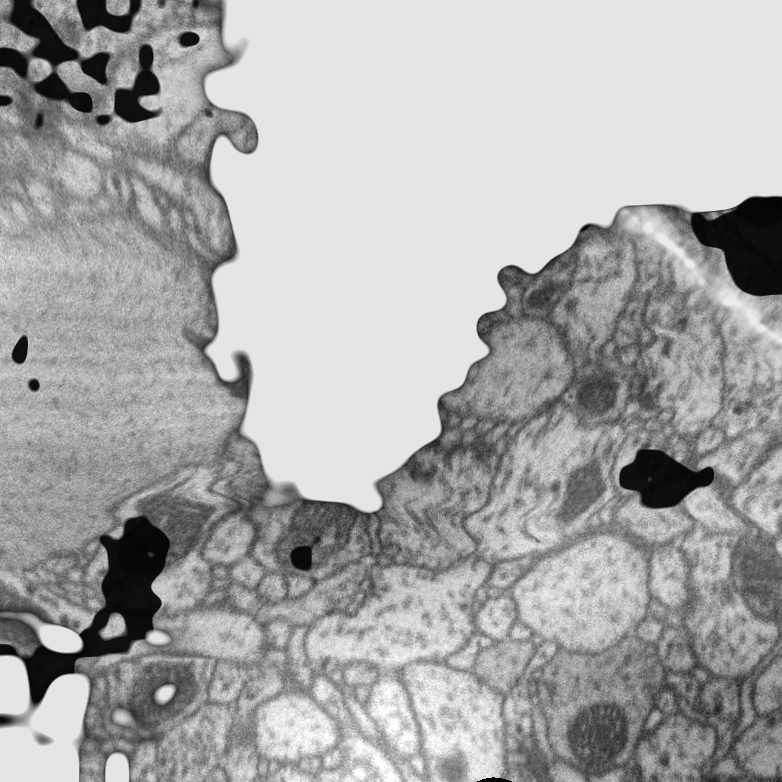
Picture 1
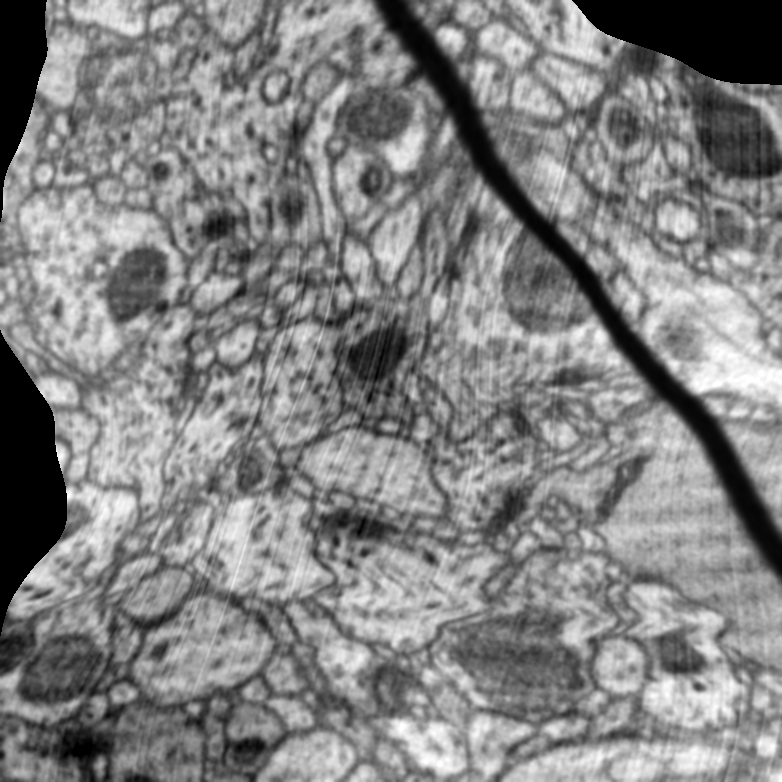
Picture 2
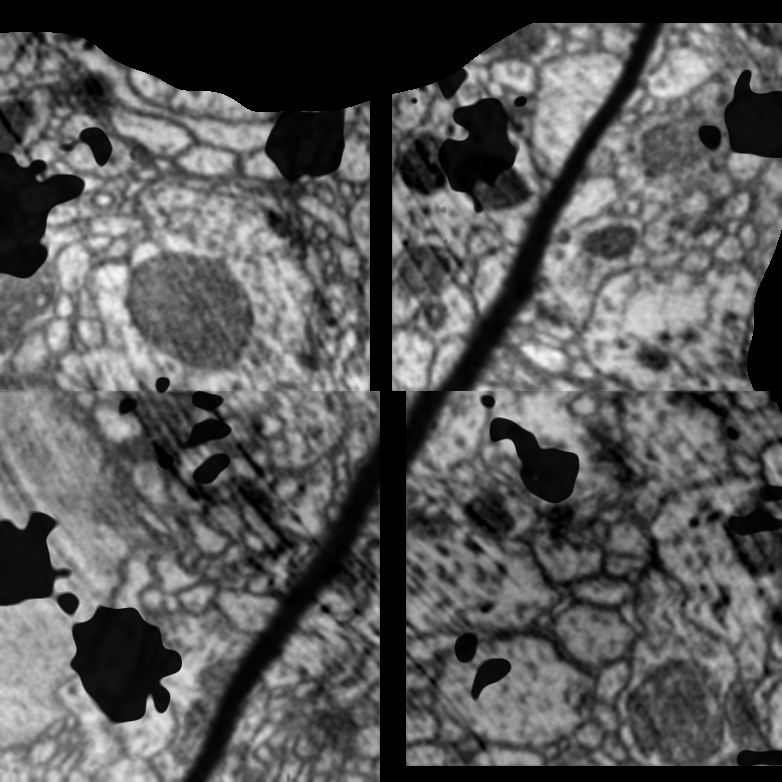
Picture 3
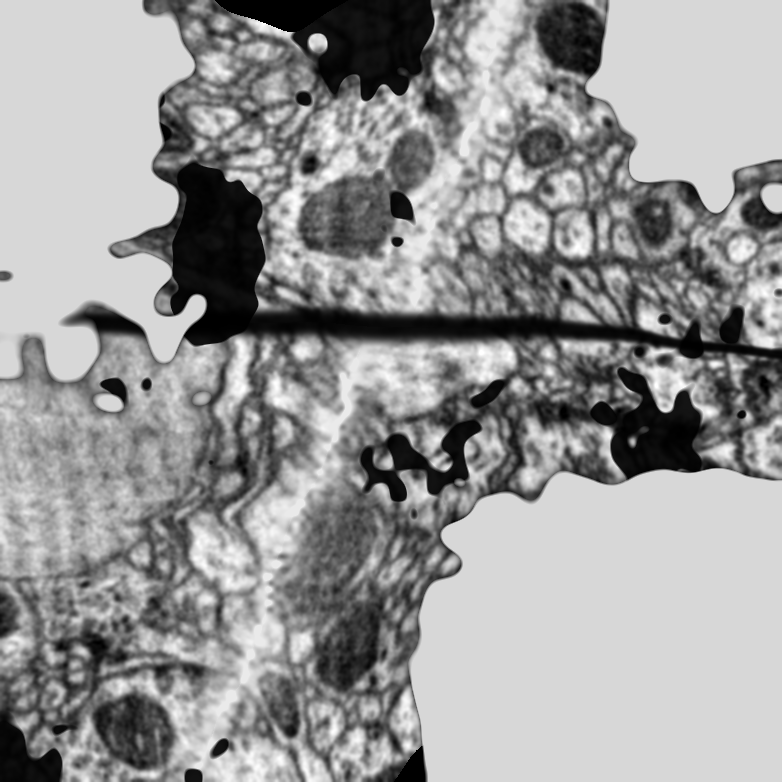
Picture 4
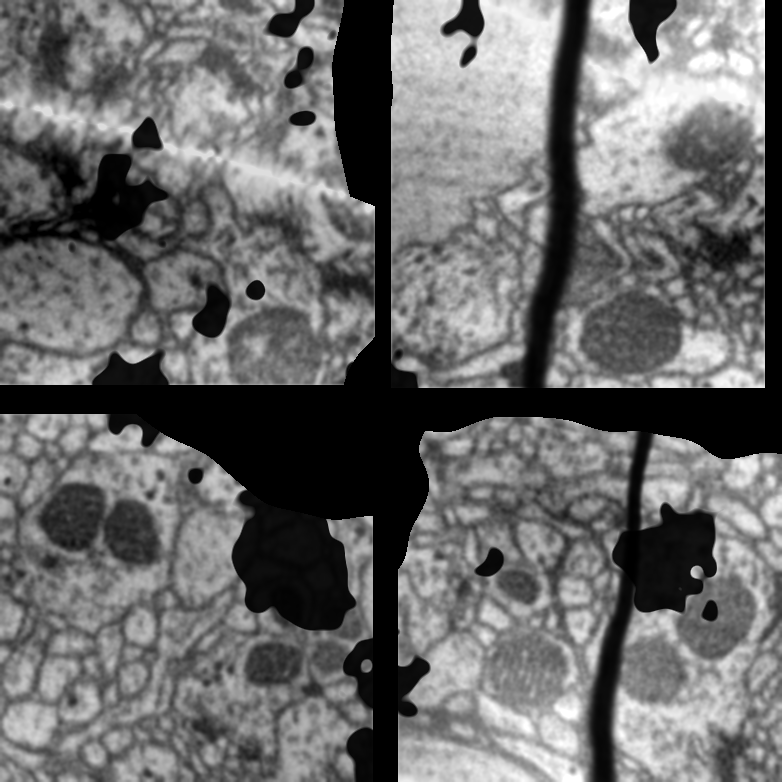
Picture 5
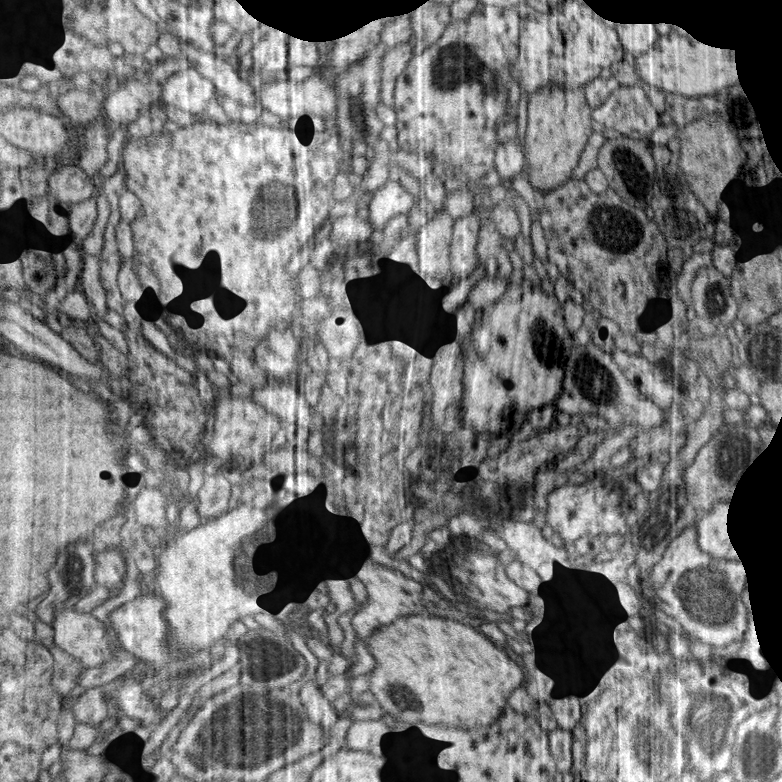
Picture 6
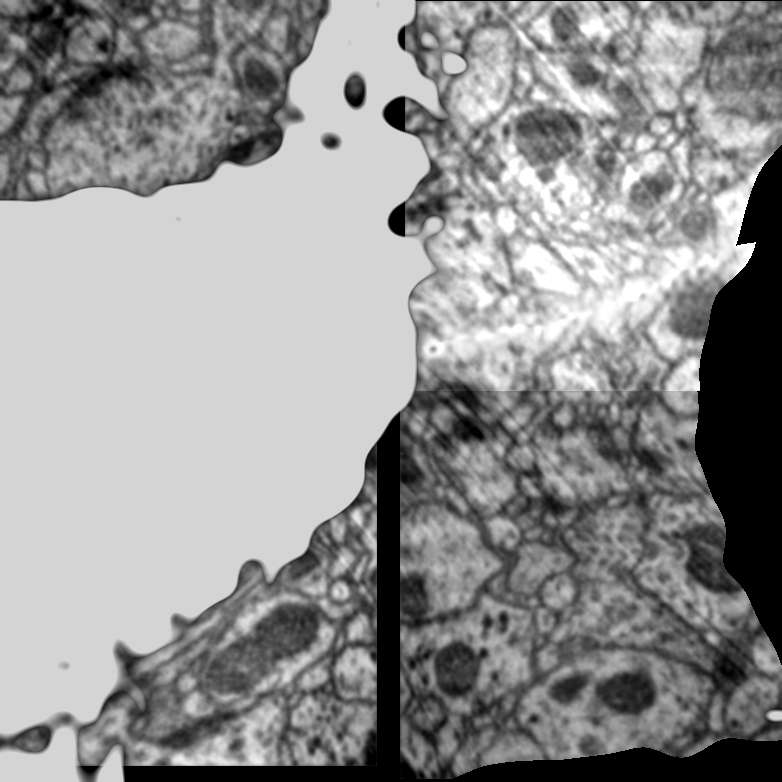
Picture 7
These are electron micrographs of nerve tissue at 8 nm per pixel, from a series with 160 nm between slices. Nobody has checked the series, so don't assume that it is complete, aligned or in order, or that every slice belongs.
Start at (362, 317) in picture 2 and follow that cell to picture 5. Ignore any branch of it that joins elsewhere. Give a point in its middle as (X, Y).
(3, 44)

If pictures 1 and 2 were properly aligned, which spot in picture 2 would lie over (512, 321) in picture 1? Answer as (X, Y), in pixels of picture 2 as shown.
(362, 427)

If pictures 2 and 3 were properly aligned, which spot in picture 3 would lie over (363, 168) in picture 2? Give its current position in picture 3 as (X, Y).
(450, 299)

